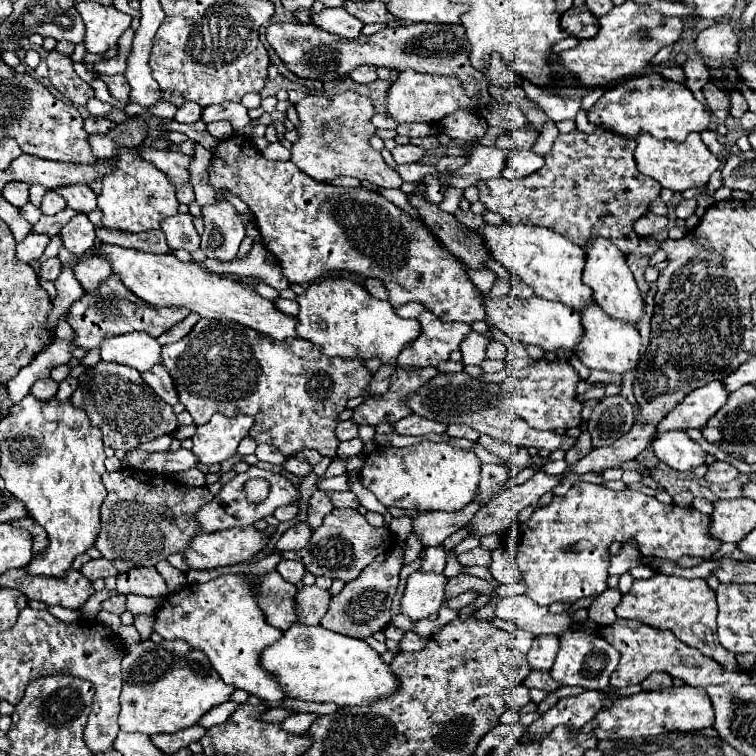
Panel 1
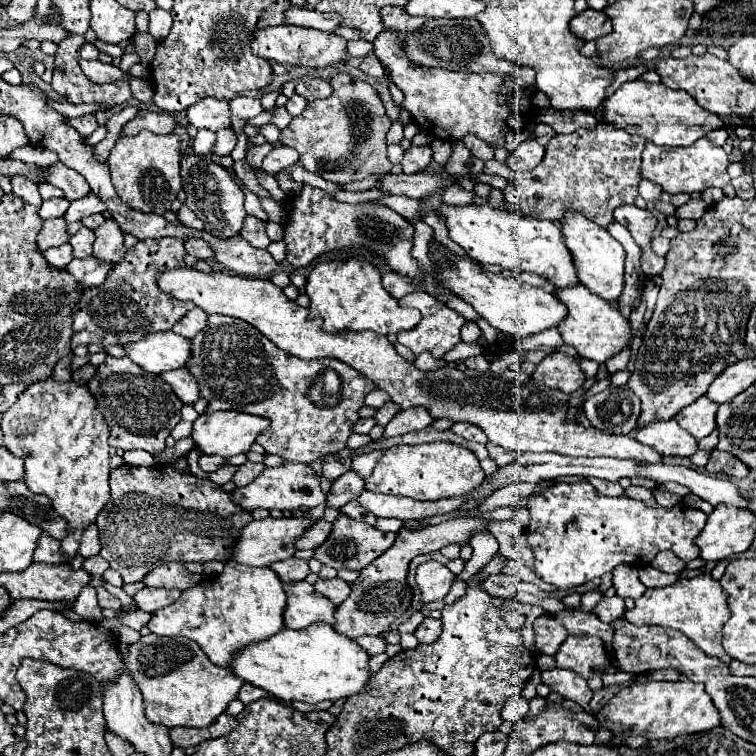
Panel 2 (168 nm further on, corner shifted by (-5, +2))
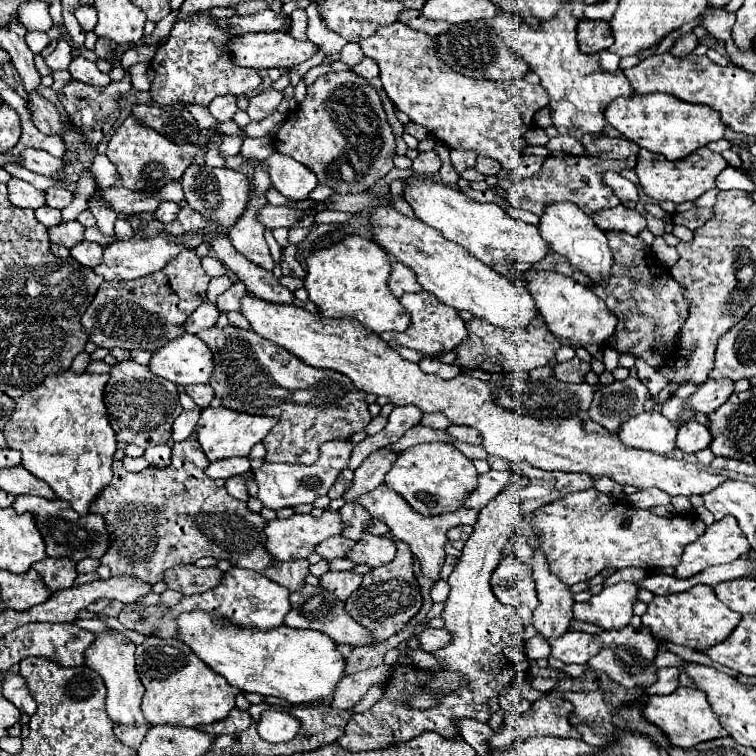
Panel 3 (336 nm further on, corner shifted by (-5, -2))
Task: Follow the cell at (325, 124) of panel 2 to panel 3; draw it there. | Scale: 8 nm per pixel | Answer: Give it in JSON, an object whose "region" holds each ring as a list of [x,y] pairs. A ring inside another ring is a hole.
{"region":[[[341,71],[341,73],[327,73],[319,77],[311,87],[307,87],[307,97],[299,107],[289,113],[287,121],[275,135],[275,151],[281,155],[289,155],[295,161],[309,167],[319,183],[325,183],[333,187],[337,193],[359,193],[369,187],[373,187],[379,179],[383,179],[395,165],[395,137],[389,129],[381,99],[375,91],[375,87],[365,81],[363,77],[355,75],[353,71]]]}

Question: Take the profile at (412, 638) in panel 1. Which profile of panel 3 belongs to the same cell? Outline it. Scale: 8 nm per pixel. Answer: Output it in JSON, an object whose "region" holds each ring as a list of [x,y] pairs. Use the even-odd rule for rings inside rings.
{"region":[[[425,627],[421,633],[419,633],[419,643],[421,643],[421,649],[427,651],[427,653],[433,653],[441,647],[447,645],[447,641],[451,639],[451,635],[447,633],[447,629],[433,629],[433,627]]]}

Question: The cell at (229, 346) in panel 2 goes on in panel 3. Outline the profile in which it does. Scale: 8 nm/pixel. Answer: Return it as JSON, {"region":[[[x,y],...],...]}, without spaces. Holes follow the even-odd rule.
{"region":[[[227,325],[211,327],[197,335],[209,345],[213,353],[215,369],[213,381],[209,385],[213,387],[215,397],[223,401],[223,407],[251,415],[277,417],[279,421],[291,421],[289,427],[297,427],[289,429],[289,435],[285,437],[263,441],[267,449],[265,461],[269,463],[311,465],[317,461],[319,447],[325,441],[347,441],[353,433],[363,431],[371,421],[365,393],[359,391],[353,381],[339,371],[311,367],[283,347],[259,337],[251,329]],[[291,447],[297,447],[297,451],[291,451]]]}

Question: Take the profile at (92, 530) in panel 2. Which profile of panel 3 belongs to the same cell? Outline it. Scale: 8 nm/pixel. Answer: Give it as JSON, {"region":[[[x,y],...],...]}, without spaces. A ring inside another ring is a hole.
{"region":[[[17,495],[13,501],[13,509],[17,513],[31,513],[35,517],[35,525],[39,533],[43,535],[43,541],[47,545],[47,555],[51,557],[69,557],[73,561],[81,559],[101,559],[109,547],[109,535],[107,529],[103,529],[103,517],[99,515],[85,515],[81,517],[71,509],[69,503],[55,499],[47,501],[45,497],[33,497],[33,495]]]}

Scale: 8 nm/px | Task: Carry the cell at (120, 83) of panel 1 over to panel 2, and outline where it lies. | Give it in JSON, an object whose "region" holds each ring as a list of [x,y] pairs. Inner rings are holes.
{"region":[[[81,59],[79,61],[83,73],[93,81],[93,83],[113,83],[121,77],[125,77],[115,65],[105,65],[101,61],[85,61]]]}

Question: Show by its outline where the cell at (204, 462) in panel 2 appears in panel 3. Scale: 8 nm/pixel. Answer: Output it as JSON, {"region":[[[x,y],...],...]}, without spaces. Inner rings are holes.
{"region":[[[235,457],[235,459],[221,459],[221,461],[213,461],[207,469],[205,475],[211,479],[229,479],[233,475],[241,475],[247,473],[251,469],[251,461],[249,457]]]}

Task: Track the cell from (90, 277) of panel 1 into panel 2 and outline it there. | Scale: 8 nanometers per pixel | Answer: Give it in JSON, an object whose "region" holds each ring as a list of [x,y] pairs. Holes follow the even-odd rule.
{"region":[[[105,219],[103,225],[95,229],[95,245],[93,245],[93,255],[101,261],[121,261],[125,255],[125,245],[123,245],[123,231],[113,219]]]}

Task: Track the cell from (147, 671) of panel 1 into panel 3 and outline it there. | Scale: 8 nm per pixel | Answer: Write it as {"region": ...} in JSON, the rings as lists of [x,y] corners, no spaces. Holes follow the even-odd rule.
{"region":[[[147,637],[137,645],[135,661],[139,679],[145,685],[141,709],[149,725],[197,727],[223,721],[235,707],[237,693],[241,693],[241,689],[231,687],[221,675],[213,673],[209,665],[195,657],[189,645],[177,639]]]}

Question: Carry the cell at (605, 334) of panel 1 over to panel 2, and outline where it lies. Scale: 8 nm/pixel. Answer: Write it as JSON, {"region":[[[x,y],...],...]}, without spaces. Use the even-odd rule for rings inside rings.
{"region":[[[581,283],[557,289],[553,295],[567,307],[567,315],[565,315],[565,319],[561,321],[561,325],[557,329],[559,329],[561,337],[563,337],[563,341],[567,345],[575,347],[581,357],[593,359],[597,363],[603,363],[611,355],[619,353],[621,349],[625,349],[629,345],[629,337],[631,337],[629,321],[609,301],[593,295]]]}

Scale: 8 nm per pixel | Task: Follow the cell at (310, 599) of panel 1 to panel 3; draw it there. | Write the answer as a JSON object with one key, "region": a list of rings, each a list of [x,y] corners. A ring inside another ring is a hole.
{"region":[[[327,571],[319,579],[319,585],[331,591],[339,601],[345,601],[361,585],[361,581],[363,577],[353,571]]]}

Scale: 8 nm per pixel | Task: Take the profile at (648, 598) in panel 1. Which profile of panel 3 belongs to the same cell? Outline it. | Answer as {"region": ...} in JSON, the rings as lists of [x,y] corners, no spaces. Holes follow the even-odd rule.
{"region":[[[695,585],[685,593],[677,593],[669,597],[655,597],[647,605],[647,611],[641,619],[651,629],[653,637],[661,637],[661,639],[667,639],[671,643],[677,643],[695,651],[705,651],[711,645],[721,643],[739,625],[741,615],[731,611],[723,601],[719,601],[717,593],[713,593],[713,587]]]}

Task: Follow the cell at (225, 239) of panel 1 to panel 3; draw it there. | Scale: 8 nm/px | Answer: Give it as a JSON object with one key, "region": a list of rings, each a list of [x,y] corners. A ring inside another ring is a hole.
{"region":[[[195,161],[195,165],[189,165],[189,169],[185,169],[181,181],[183,181],[187,205],[193,207],[195,211],[199,211],[211,223],[215,223],[219,231],[231,229],[237,223],[237,219],[245,213],[251,183],[243,173],[233,171],[233,169],[225,169],[225,167],[221,167],[221,169],[209,167],[205,163]]]}

